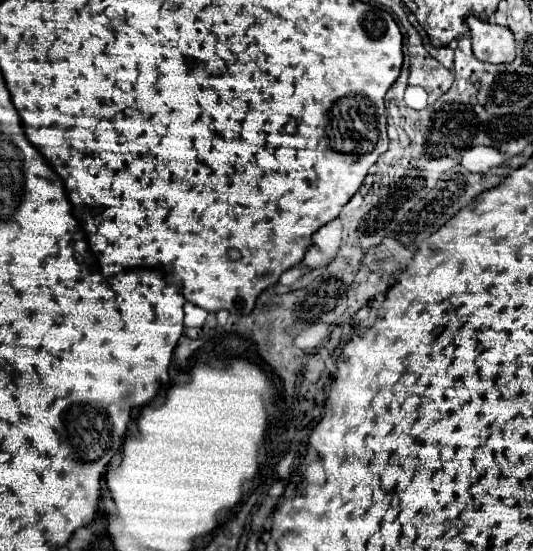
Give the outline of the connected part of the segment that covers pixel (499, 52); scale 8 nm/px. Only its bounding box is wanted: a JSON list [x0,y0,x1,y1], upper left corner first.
[468,16,516,64]

